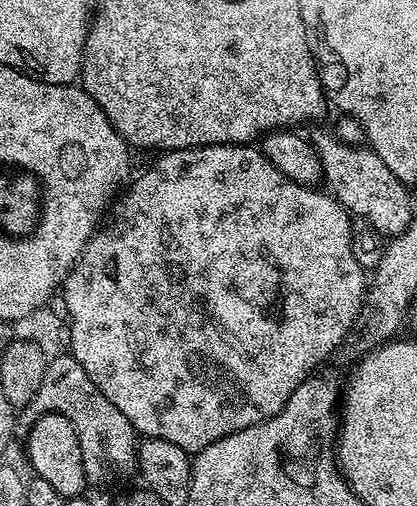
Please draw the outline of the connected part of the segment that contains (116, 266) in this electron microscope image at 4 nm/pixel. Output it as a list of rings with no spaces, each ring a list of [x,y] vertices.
[[[225,143],[215,147],[189,147],[183,151],[171,151],[155,159],[158,160],[138,180],[135,178],[129,184],[129,186],[131,185],[130,191],[123,190],[113,200],[104,222],[86,243],[86,248],[82,250],[80,257],[74,262],[74,268],[66,276],[60,288],[60,296],[62,295],[63,301],[66,302],[66,311],[70,314],[70,325],[68,321],[69,354],[73,355],[76,361],[80,361],[80,365],[84,365],[84,373],[88,373],[88,377],[92,377],[92,381],[98,386],[100,393],[104,393],[104,397],[108,397],[108,401],[112,401],[112,405],[116,405],[116,409],[120,409],[120,413],[124,413],[124,417],[128,417],[128,421],[134,426],[135,432],[139,436],[146,439],[163,439],[166,442],[171,442],[172,445],[178,445],[184,451],[197,453],[203,451],[208,445],[212,445],[240,429],[248,429],[252,425],[263,423],[265,419],[270,419],[273,415],[279,415],[284,410],[288,397],[292,397],[295,389],[304,380],[311,378],[315,374],[314,366],[317,363],[324,362],[337,349],[341,341],[343,344],[343,341],[355,326],[360,310],[364,305],[364,296],[368,288],[368,277],[352,253],[352,233],[350,232],[352,223],[342,204],[325,190],[315,189],[313,186],[297,183],[288,177],[284,177],[284,173],[280,173],[280,169],[276,169],[276,165],[272,165],[272,161],[266,158],[257,146]]]

